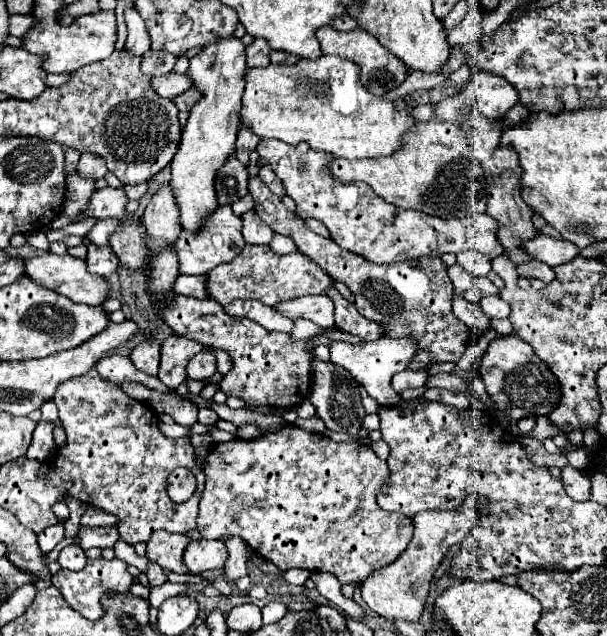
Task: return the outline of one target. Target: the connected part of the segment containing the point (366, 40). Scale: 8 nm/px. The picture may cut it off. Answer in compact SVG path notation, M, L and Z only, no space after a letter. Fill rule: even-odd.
M323 27L317 31L317 39L321 43L321 51L325 55L339 55L345 57L361 67L361 83L375 95L385 95L391 89L397 89L405 77L407 67L403 61L399 61L393 53L389 53L369 31L365 29L353 29L353 31L337 31L333 27Z

